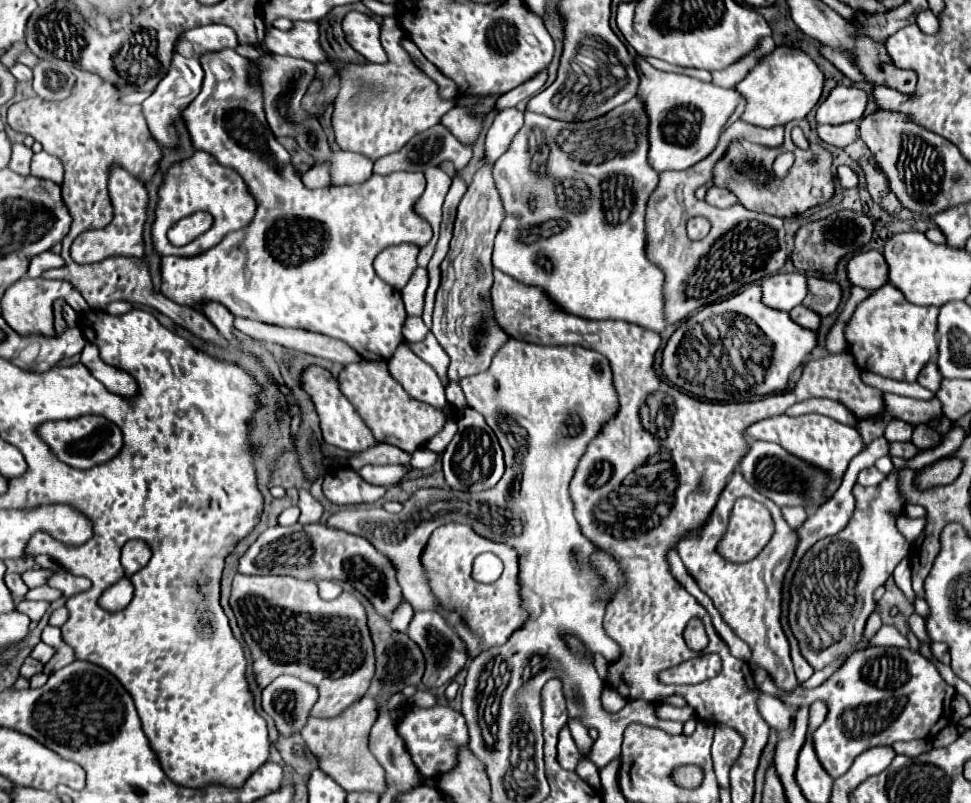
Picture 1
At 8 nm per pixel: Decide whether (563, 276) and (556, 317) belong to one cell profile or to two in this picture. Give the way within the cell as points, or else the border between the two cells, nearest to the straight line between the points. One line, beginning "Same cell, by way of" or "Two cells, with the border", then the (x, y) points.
Two cells, with the border (522, 283), (542, 287), (546, 294), (552, 300), (555, 300), (555, 303), (562, 306), (563, 311), (588, 320), (596, 320)

